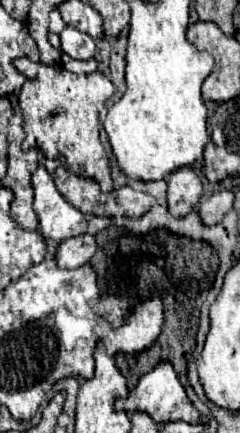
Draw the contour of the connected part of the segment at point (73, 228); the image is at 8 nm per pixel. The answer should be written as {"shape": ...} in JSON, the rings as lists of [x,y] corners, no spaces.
{"shape":[[[39,166],[35,170],[31,184],[35,190],[33,208],[39,216],[39,228],[43,238],[59,244],[67,238],[87,232],[85,216],[63,198],[45,166]]]}

